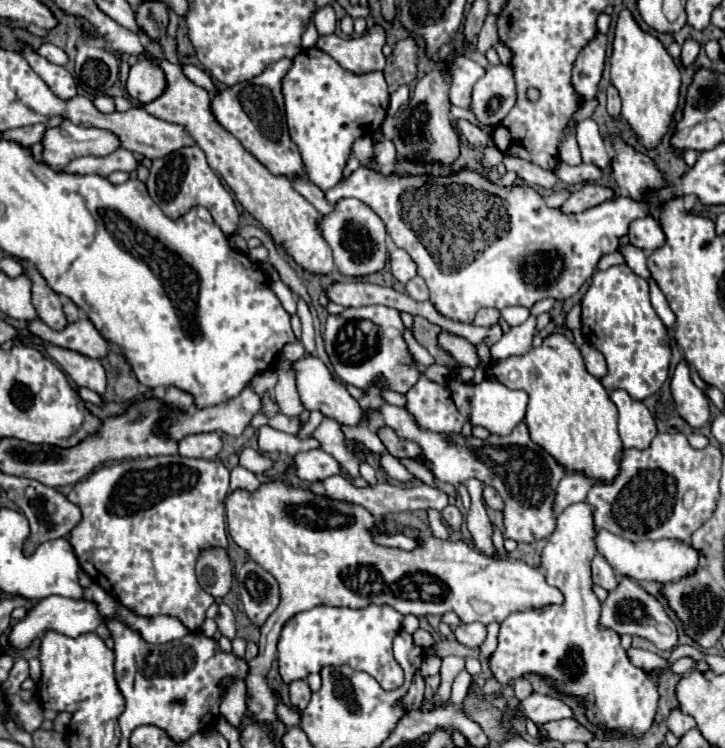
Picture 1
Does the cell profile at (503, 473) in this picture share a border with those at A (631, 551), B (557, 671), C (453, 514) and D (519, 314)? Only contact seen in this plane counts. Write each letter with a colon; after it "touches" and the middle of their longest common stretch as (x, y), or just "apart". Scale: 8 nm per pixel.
A: apart
B: touches (554, 528)
C: apart
D: apart

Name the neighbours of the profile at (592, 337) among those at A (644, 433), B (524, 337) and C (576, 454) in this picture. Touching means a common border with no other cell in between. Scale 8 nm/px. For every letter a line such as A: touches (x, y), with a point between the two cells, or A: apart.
A: touches (628, 394)
B: apart
C: touches (604, 387)

